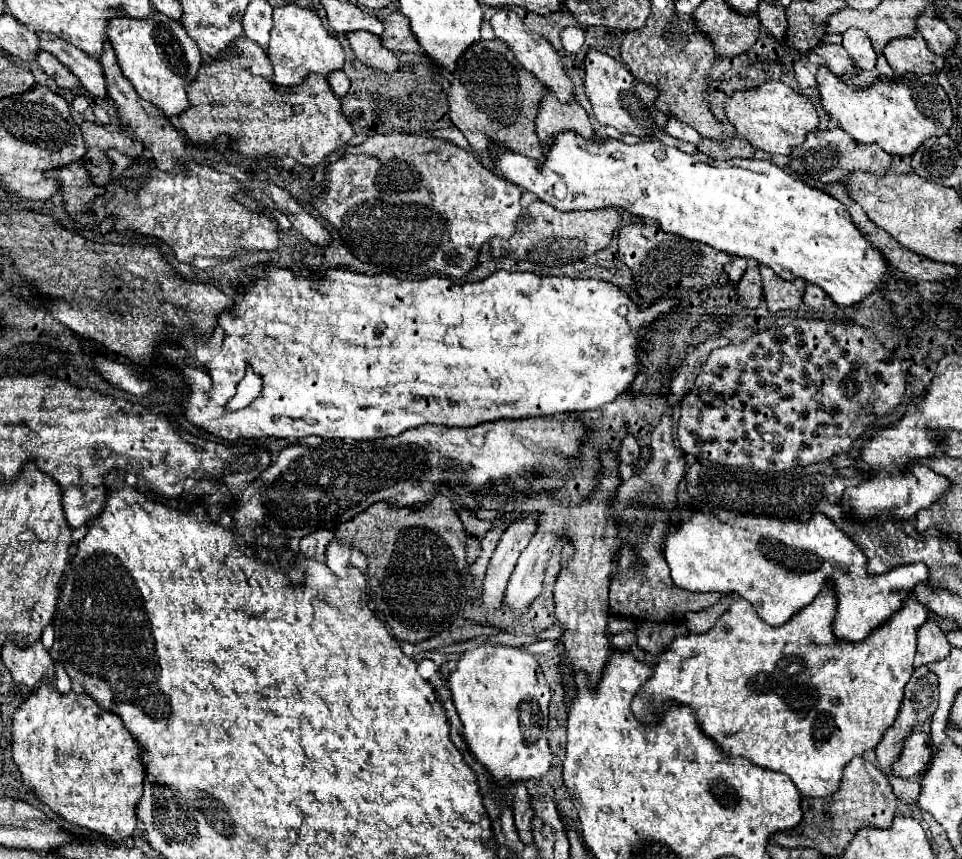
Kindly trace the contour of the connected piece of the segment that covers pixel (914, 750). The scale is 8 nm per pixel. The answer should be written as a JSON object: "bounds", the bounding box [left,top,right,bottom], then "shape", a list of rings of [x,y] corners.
{"bounds":[891,732,931,778],"shape":[[[913,732],[903,740],[903,748],[899,758],[891,764],[891,776],[897,778],[913,778],[921,774],[931,758],[931,748],[927,746],[925,732]]]}

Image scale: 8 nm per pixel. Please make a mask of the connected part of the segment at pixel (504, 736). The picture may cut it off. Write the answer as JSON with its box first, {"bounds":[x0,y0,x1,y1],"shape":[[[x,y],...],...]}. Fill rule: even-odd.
{"bounds":[449,646,553,808],"shape":[[[481,646],[475,650],[467,650],[455,670],[449,674],[449,688],[453,692],[453,702],[463,722],[463,740],[473,754],[473,758],[487,770],[497,796],[499,808],[511,806],[515,798],[515,784],[525,780],[537,780],[545,776],[551,768],[553,754],[547,742],[547,722],[549,722],[549,684],[539,678],[539,662],[521,650],[511,646]]]}

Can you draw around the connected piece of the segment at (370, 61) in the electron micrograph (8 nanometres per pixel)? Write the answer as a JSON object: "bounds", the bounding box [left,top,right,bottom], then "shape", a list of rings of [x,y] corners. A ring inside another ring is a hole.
{"bounds":[347,32,399,72],"shape":[[[349,32],[347,38],[351,44],[351,50],[363,64],[381,68],[385,72],[395,72],[399,68],[397,54],[387,50],[379,36],[371,34],[371,32]]]}

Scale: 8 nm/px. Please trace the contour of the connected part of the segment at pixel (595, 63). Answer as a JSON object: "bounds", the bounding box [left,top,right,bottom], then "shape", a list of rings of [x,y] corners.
{"bounds":[585,50,669,138],"shape":[[[589,50],[585,56],[585,94],[593,106],[595,118],[605,126],[617,128],[619,132],[629,132],[645,138],[649,134],[649,128],[665,128],[669,118],[669,114],[659,116],[655,112],[653,104],[657,92],[651,86],[639,86],[623,62],[599,50]]]}

